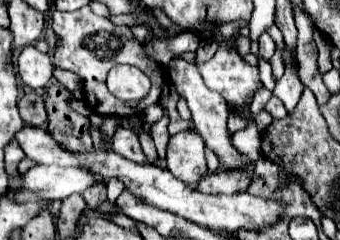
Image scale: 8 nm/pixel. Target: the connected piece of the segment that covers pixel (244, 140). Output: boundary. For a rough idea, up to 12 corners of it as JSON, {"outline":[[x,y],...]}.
{"outline":[[248,107],[248,127],[232,141],[252,161],[262,159],[260,133]]}

